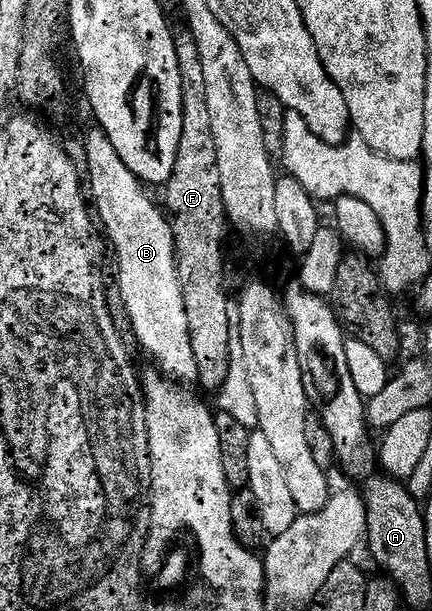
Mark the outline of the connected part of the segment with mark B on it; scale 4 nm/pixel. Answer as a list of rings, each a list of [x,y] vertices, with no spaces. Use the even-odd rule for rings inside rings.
[[[93,127],[91,131],[87,131],[84,136],[84,147],[86,149],[86,159],[87,162],[85,164],[85,171],[87,170],[89,173],[89,181],[91,183],[91,191],[89,187],[89,193],[91,193],[95,199],[95,203],[97,205],[97,209],[95,208],[98,220],[99,217],[107,231],[106,238],[108,242],[112,243],[115,249],[115,255],[118,261],[118,273],[115,276],[116,282],[119,284],[119,288],[121,289],[121,295],[125,300],[126,308],[129,310],[130,323],[132,328],[132,334],[134,338],[137,337],[138,341],[141,343],[142,347],[153,357],[154,361],[157,363],[156,368],[167,378],[174,379],[179,383],[191,383],[196,382],[198,380],[199,374],[197,373],[197,363],[194,360],[193,354],[193,345],[192,345],[192,335],[189,333],[189,321],[185,314],[184,307],[184,297],[183,297],[183,289],[182,283],[179,280],[179,271],[178,271],[178,256],[175,250],[175,238],[172,235],[172,229],[170,225],[170,220],[168,216],[162,211],[162,208],[159,208],[147,197],[146,191],[139,180],[136,178],[135,174],[132,173],[130,169],[125,165],[123,161],[121,161],[121,157],[117,154],[117,149],[113,148],[113,143],[109,141],[108,135],[98,127]]]

